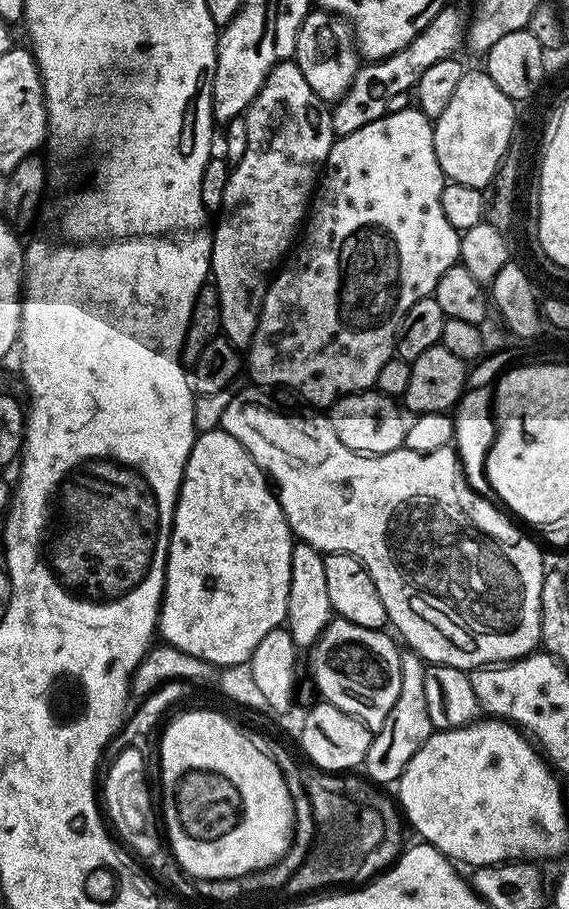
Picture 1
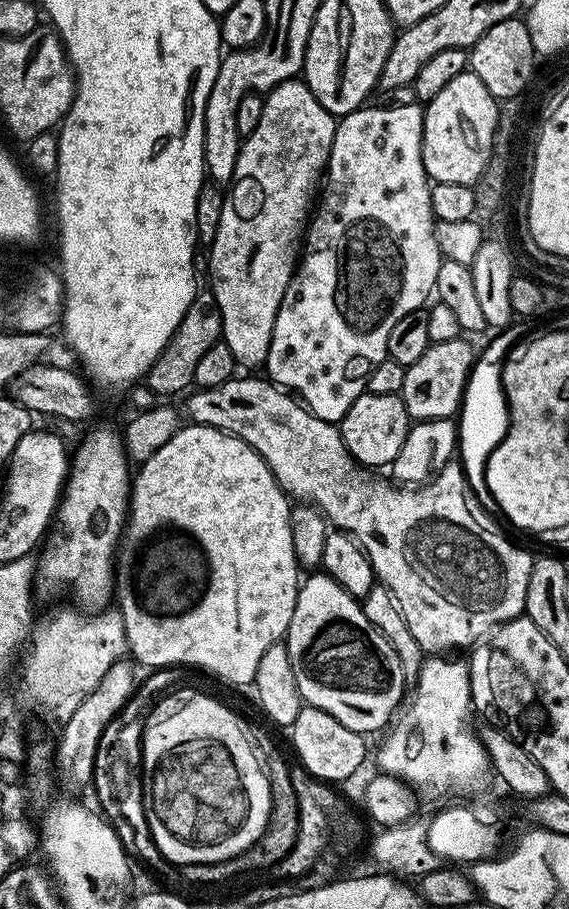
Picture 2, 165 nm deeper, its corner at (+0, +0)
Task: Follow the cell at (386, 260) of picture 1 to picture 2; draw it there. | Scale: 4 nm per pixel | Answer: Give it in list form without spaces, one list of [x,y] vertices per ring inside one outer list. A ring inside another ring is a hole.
[[[419,103],[396,104],[393,108],[368,108],[361,106],[355,112],[339,117],[332,149],[328,155],[326,175],[322,180],[322,191],[318,203],[310,217],[306,239],[302,245],[302,255],[298,261],[296,272],[292,275],[290,286],[282,298],[282,306],[278,310],[278,318],[274,318],[274,334],[270,338],[270,350],[266,361],[267,379],[271,383],[295,394],[306,405],[309,412],[319,420],[339,425],[340,419],[350,410],[350,406],[367,389],[368,379],[374,370],[387,357],[390,330],[398,318],[406,318],[406,314],[419,312],[425,307],[424,299],[433,295],[438,278],[438,266],[441,262],[440,247],[436,241],[436,225],[430,206],[430,181],[422,162],[422,146],[424,145],[424,108]]]

